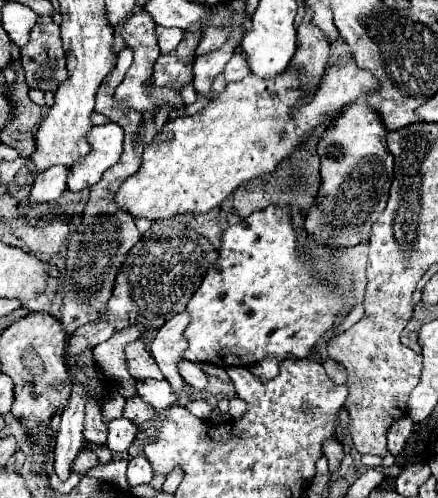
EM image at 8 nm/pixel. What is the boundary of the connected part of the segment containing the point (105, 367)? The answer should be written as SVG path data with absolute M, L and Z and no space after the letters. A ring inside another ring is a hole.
M140 324L128 326L124 330L114 332L114 336L108 340L108 344L100 344L94 348L94 360L102 368L104 376L114 382L114 390L120 392L124 398L132 396L136 392L136 380L132 380L128 368L126 368L126 358L124 358L124 346L128 342L134 342L140 338L144 328Z

